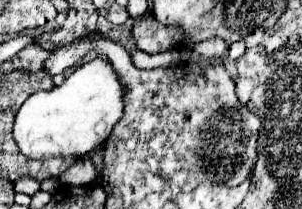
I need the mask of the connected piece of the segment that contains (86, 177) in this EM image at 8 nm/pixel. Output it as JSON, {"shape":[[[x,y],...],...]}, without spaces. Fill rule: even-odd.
{"shape":[[[81,157],[75,165],[71,165],[69,171],[63,173],[61,181],[67,185],[85,185],[95,179],[95,167],[89,157]]]}

